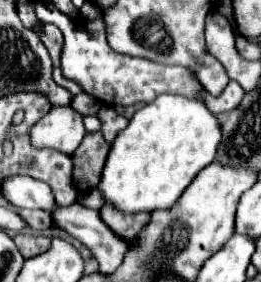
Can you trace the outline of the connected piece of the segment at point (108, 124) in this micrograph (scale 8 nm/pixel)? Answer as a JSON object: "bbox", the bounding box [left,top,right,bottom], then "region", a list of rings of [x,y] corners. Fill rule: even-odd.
{"bbox":[97,107,127,141],"region":[[[101,107],[99,113],[97,113],[97,119],[101,121],[101,135],[105,137],[105,141],[113,141],[117,131],[125,129],[127,127],[127,119],[121,117],[113,107]]]}

